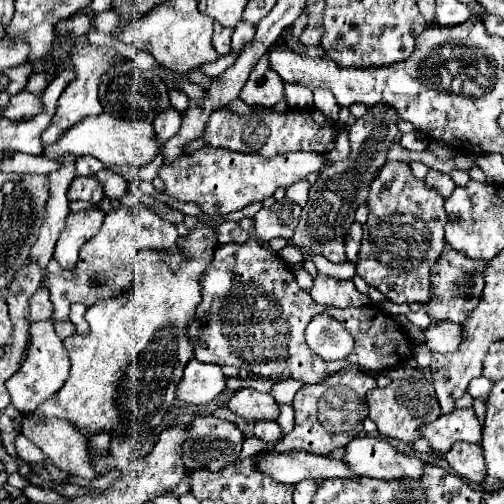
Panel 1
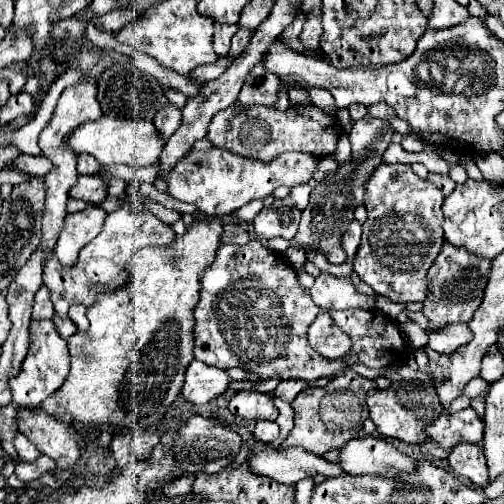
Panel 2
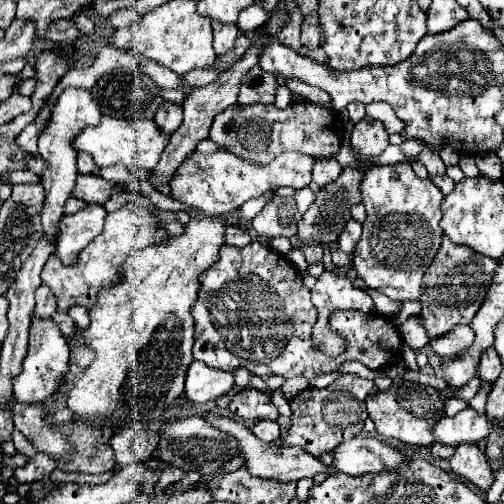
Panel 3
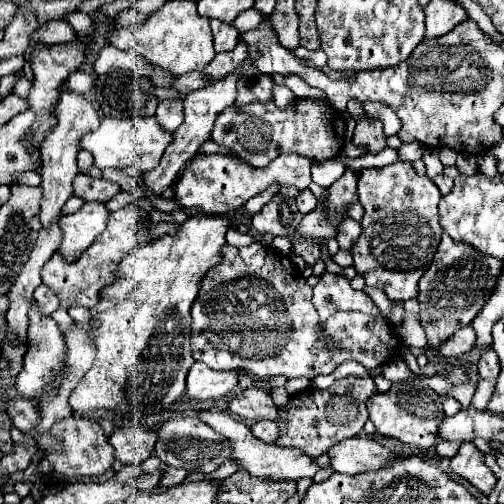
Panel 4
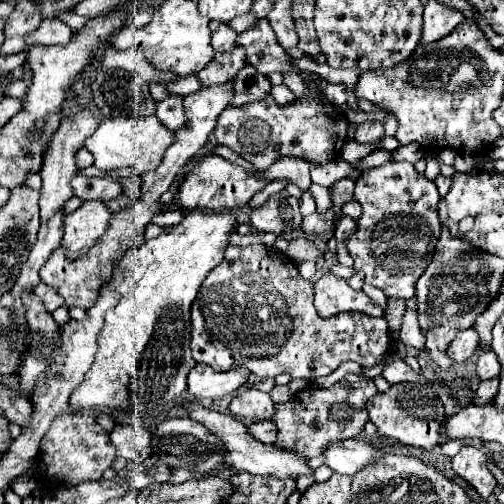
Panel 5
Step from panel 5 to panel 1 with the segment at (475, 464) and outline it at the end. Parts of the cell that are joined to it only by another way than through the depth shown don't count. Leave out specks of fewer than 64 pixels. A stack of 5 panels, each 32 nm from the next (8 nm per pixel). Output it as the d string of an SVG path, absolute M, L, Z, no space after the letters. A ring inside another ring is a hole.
M468 442L454 444L452 450L446 454L446 460L448 460L450 468L454 470L454 474L468 478L476 484L484 482L486 464L484 464L482 448L478 444L468 444Z

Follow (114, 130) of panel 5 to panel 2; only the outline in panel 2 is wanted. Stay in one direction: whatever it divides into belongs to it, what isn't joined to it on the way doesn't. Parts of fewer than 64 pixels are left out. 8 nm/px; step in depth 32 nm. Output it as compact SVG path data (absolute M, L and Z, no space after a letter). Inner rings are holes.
M102 116L98 122L88 122L76 128L70 138L66 140L66 146L74 150L76 154L90 154L94 156L102 166L108 164L128 164L132 168L146 168L154 166L160 158L160 152L164 148L166 140L156 130L154 122L148 120L126 120L126 118L110 118Z

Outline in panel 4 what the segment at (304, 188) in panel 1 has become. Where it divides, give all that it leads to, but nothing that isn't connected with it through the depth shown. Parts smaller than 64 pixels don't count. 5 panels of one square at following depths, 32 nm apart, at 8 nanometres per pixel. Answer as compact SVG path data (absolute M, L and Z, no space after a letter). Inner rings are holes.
M302 190L300 192L300 196L298 196L298 208L300 208L302 214L308 214L308 212L312 212L316 208L316 198L314 198L314 194L310 190Z

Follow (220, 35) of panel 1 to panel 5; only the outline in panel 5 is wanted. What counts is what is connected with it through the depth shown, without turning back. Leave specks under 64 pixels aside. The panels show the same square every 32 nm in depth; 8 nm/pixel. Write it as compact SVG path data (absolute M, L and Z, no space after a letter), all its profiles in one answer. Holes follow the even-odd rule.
M212 20L210 30L212 30L212 48L216 52L230 52L234 48L236 32L232 28L228 28L228 24L216 24Z

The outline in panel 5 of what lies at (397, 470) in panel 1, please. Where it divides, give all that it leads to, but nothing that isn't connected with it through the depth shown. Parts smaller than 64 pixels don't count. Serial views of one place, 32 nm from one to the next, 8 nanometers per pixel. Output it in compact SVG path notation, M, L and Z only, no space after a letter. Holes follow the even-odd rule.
M352 438L352 440L340 440L330 444L324 450L324 464L332 468L336 474L352 474L358 472L360 468L372 464L376 456L382 456L382 448L374 448L366 444L364 440Z

